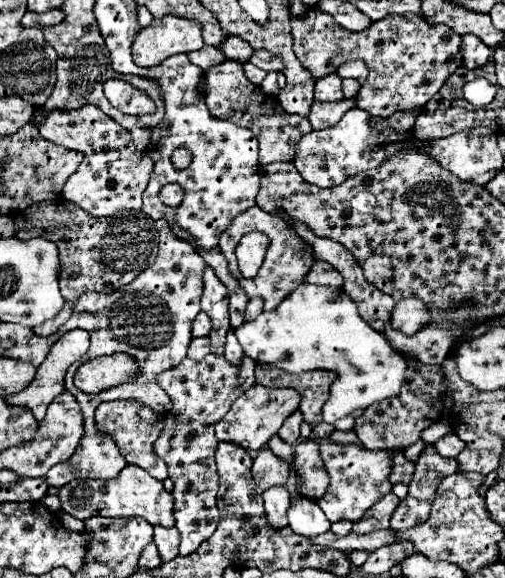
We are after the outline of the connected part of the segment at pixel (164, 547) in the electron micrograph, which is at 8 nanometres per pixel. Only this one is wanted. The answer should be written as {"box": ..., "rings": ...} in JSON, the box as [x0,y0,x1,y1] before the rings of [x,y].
{"box":[153,526,179,562],"rings":[[[155,526],[153,542],[157,544],[163,562],[169,562],[179,554],[179,530],[175,526],[171,526],[171,528]]]}

